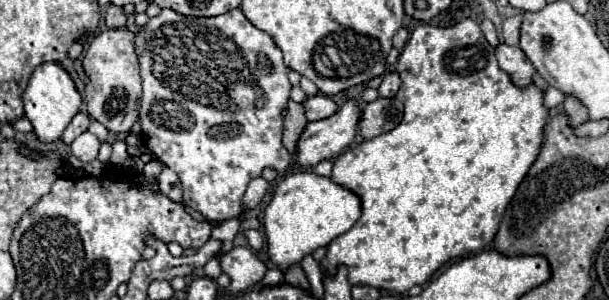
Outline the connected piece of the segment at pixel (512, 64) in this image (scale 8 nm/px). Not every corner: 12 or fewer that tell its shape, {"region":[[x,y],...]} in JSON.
{"region":[[519,46],[495,48],[499,68],[517,86],[533,80],[535,68]]}

